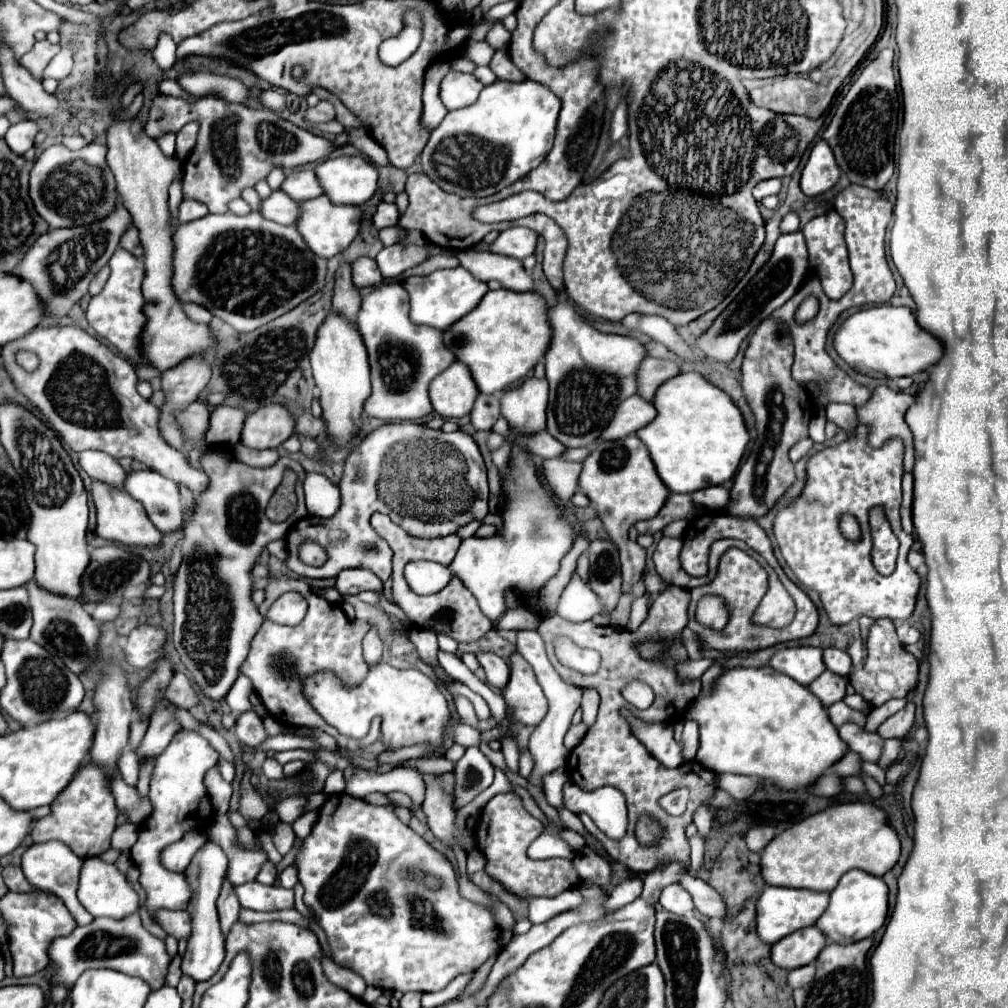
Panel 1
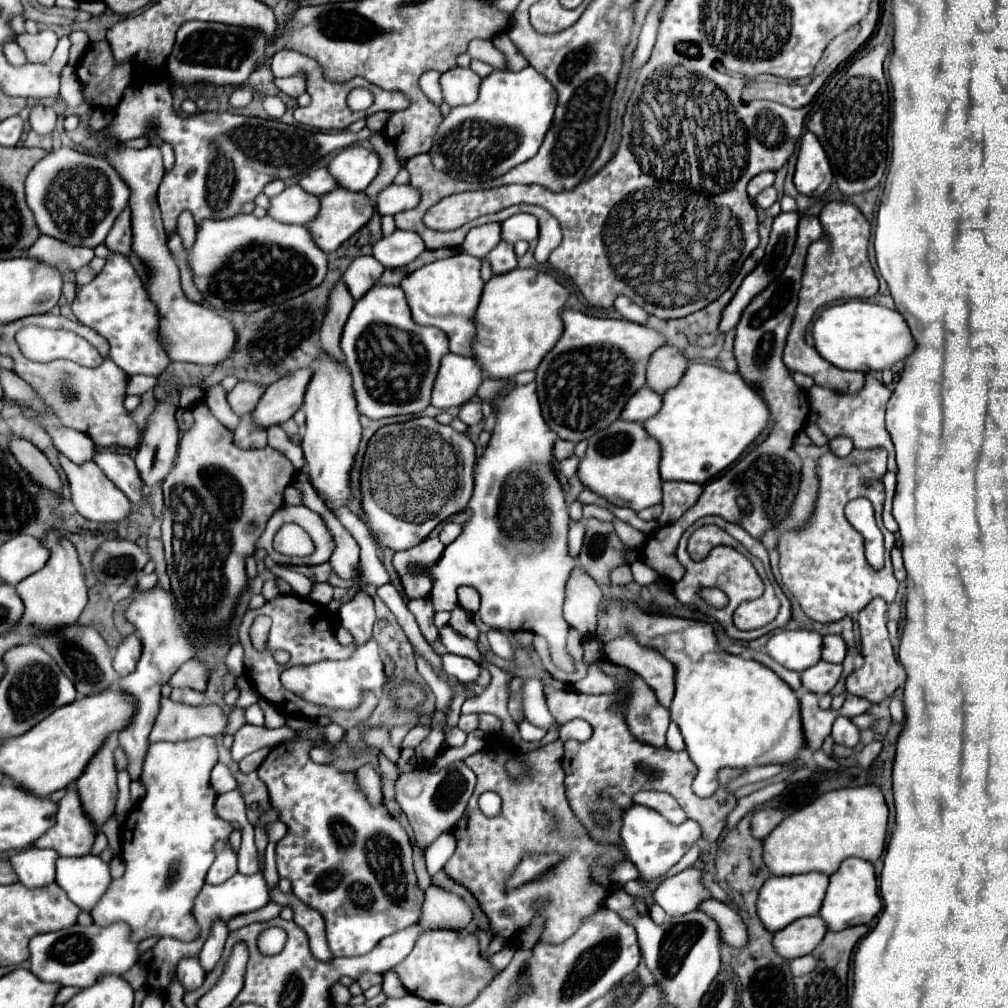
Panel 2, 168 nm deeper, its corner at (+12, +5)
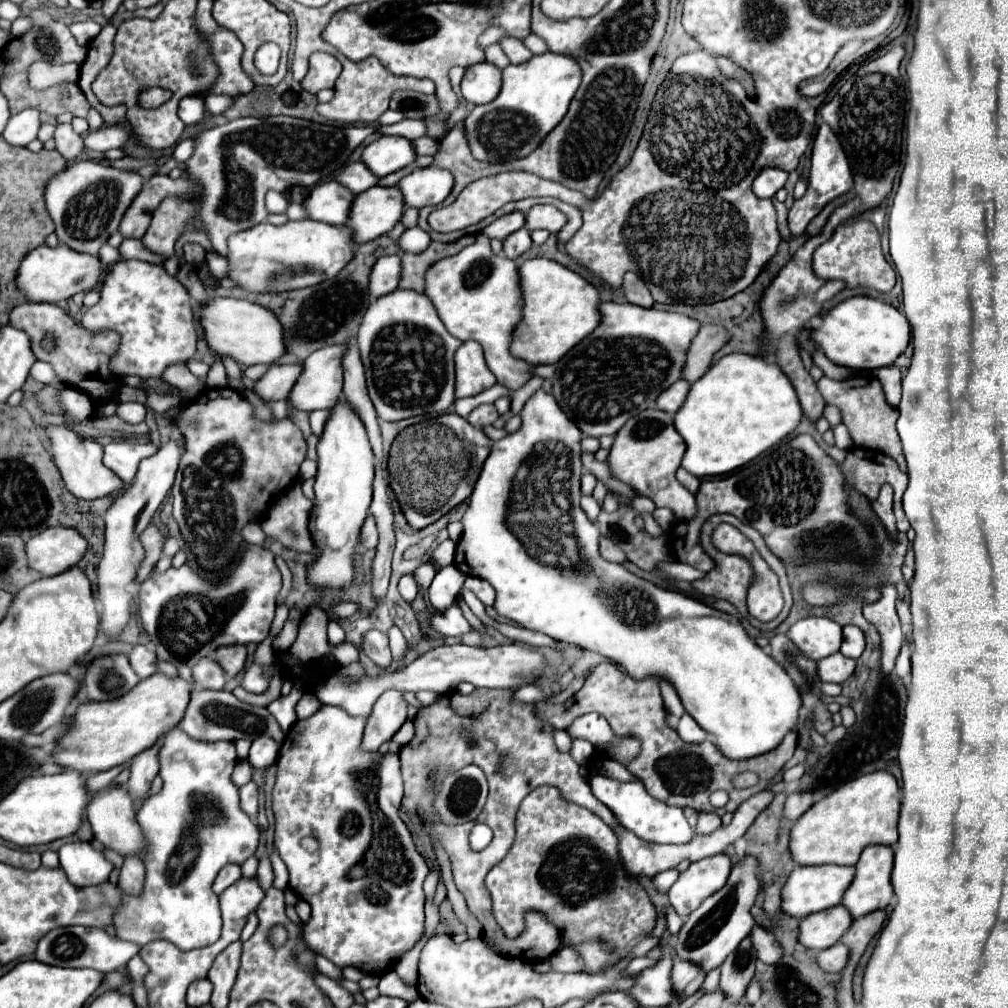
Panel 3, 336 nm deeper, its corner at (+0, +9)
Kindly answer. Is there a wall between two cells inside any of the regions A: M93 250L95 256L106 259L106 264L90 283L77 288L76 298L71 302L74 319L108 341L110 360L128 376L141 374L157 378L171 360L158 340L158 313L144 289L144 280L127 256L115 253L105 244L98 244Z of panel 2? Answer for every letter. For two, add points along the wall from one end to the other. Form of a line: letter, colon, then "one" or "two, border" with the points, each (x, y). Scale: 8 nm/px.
A: one

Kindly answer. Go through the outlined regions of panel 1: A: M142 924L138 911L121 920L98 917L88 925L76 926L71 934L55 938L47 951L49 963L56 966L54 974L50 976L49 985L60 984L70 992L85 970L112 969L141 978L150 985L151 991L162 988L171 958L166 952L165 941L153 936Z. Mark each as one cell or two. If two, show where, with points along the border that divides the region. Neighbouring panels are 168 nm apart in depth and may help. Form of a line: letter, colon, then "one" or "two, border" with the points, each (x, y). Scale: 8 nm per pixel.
A: one

